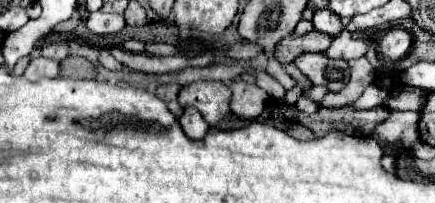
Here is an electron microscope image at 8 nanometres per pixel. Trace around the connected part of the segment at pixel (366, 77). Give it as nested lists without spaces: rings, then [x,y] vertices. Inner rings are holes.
[[[359,58],[359,60],[349,60],[349,70],[351,70],[351,80],[349,84],[341,90],[341,92],[331,92],[327,94],[321,104],[327,108],[341,108],[341,106],[349,106],[351,102],[355,102],[363,90],[373,82],[375,78],[375,70],[369,64],[367,58]]]

